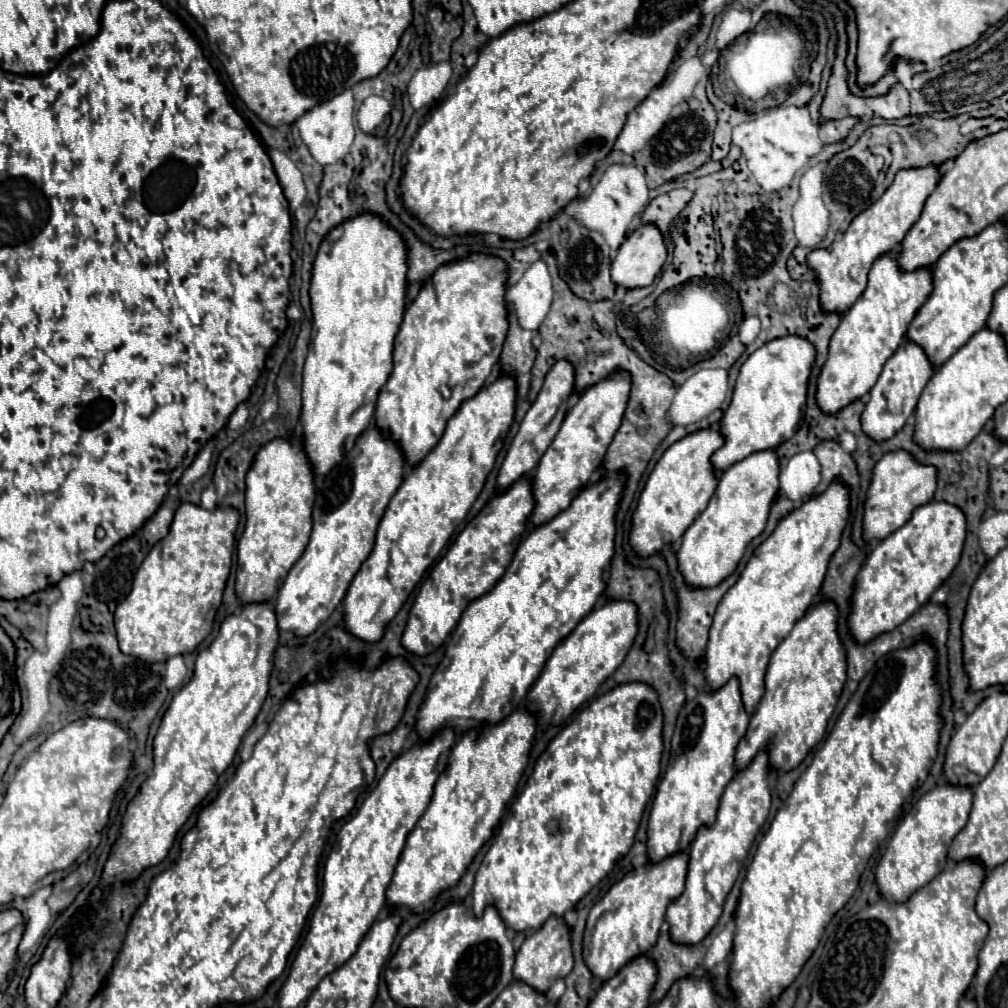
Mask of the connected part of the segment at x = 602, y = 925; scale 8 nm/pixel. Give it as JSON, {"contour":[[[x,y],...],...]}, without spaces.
{"contour":[[[677,853],[659,863],[645,863],[641,869],[627,873],[615,883],[607,895],[593,905],[583,935],[583,961],[593,977],[607,981],[619,973],[629,961],[645,955],[659,937],[659,927],[673,899],[683,893],[687,877],[687,855]]]}

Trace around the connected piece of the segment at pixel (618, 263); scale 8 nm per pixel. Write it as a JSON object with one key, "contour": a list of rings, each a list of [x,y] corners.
{"contour":[[[655,225],[635,229],[619,247],[611,265],[611,281],[623,289],[649,287],[667,259],[663,237]]]}

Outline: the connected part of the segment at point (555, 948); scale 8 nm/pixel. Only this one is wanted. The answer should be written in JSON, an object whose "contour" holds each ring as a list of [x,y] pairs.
{"contour":[[[549,917],[543,927],[525,937],[521,949],[515,955],[513,975],[517,981],[527,983],[537,993],[547,993],[555,979],[563,979],[573,969],[573,955],[571,955],[571,935],[569,927],[559,917]]]}

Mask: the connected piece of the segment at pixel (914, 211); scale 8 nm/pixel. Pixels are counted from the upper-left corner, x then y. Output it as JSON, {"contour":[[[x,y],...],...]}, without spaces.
{"contour":[[[929,165],[925,169],[903,169],[897,173],[893,185],[877,199],[865,213],[857,215],[849,229],[837,237],[827,249],[813,249],[807,255],[809,269],[815,271],[819,281],[819,307],[823,313],[843,313],[847,311],[859,295],[865,291],[867,273],[875,259],[893,253],[903,241],[905,233],[919,219],[925,199],[933,193],[939,181],[937,167]]]}

